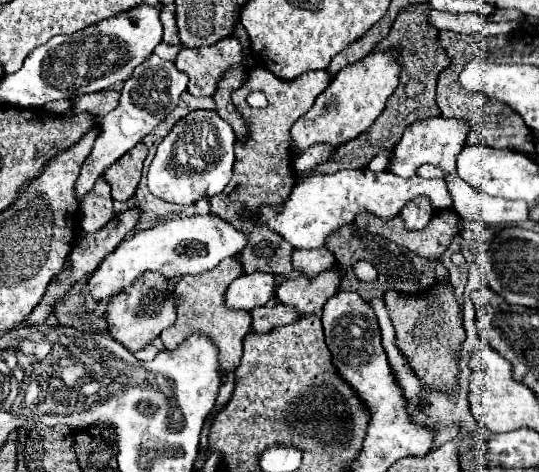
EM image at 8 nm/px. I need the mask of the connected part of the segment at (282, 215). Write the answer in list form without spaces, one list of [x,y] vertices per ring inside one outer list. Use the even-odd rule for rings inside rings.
[[[342,169],[332,175],[314,175],[294,185],[290,197],[284,205],[274,211],[274,207],[262,207],[258,215],[266,221],[270,229],[280,233],[294,249],[318,249],[326,243],[326,235],[330,231],[338,231],[338,227],[350,225],[356,215],[368,213],[380,221],[392,219],[398,211],[412,201],[414,197],[428,197],[434,211],[452,209],[452,197],[446,189],[442,179],[424,179],[424,177],[410,177],[402,179],[392,171],[370,171],[370,169]]]

